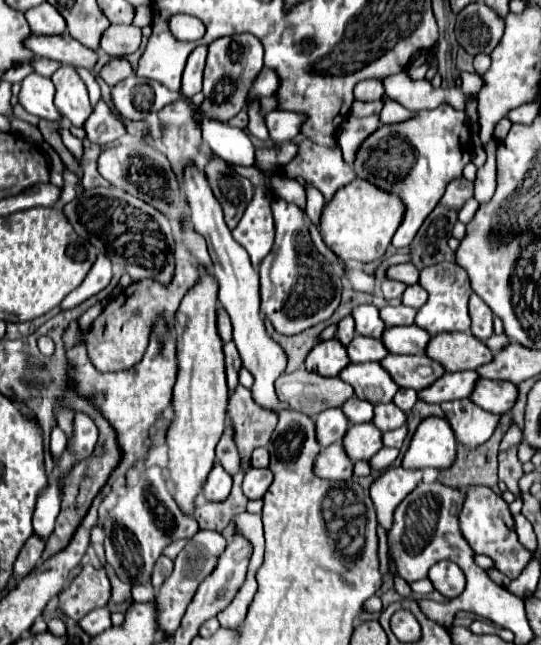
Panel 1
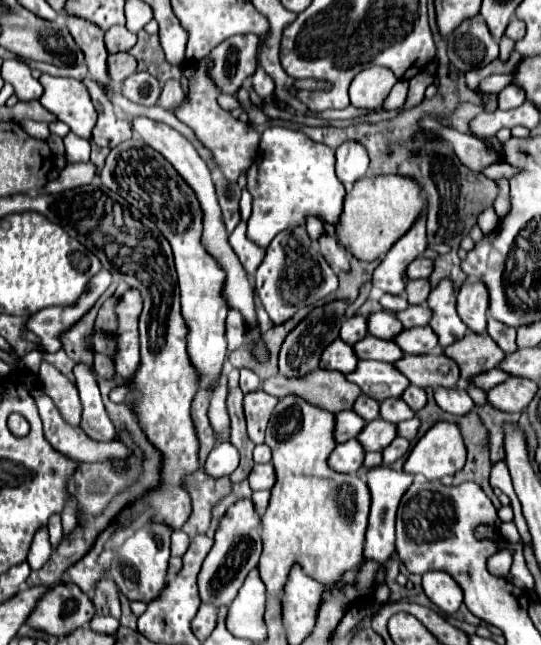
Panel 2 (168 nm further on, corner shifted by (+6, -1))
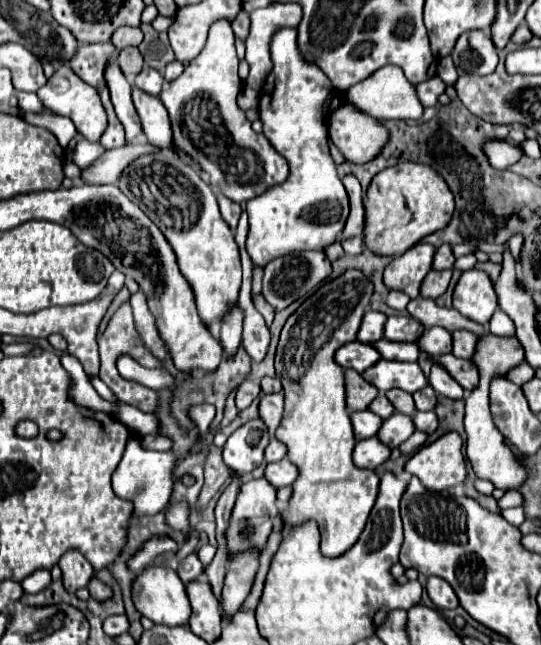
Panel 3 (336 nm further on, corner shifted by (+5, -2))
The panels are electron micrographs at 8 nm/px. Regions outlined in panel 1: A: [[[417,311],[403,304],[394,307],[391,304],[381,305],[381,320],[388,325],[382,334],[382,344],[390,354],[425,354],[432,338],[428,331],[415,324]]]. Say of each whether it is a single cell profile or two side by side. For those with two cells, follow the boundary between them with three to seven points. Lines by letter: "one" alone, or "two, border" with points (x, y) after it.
A: two, border (414, 324), (400, 325), (387, 326)

